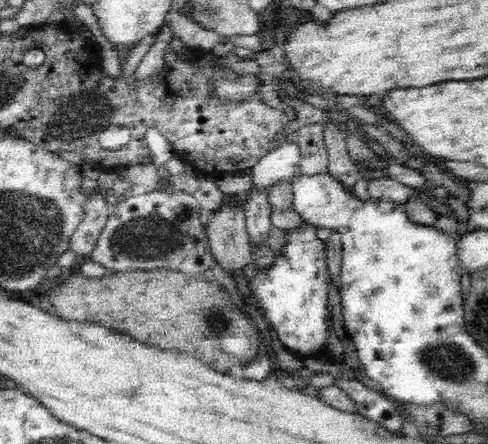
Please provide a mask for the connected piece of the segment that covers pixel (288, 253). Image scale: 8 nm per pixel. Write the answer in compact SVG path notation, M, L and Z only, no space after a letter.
M308 225L305 231L287 232L287 244L280 254L276 255L275 264L267 269L259 268L255 279L250 282L253 294L261 301L265 319L276 328L279 340L285 349L298 357L306 355L322 357L327 349L327 298L332 282L328 280L329 270L324 242L318 239L315 229L312 225Z

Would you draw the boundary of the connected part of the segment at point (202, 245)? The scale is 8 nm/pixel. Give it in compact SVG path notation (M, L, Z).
M172 185L138 196L122 198L112 207L112 213L90 257L94 262L99 262L107 272L122 272L128 269L139 271L166 269L199 277L206 270L214 268L216 264L209 249L207 227L200 222L200 212L202 209L193 194Z

